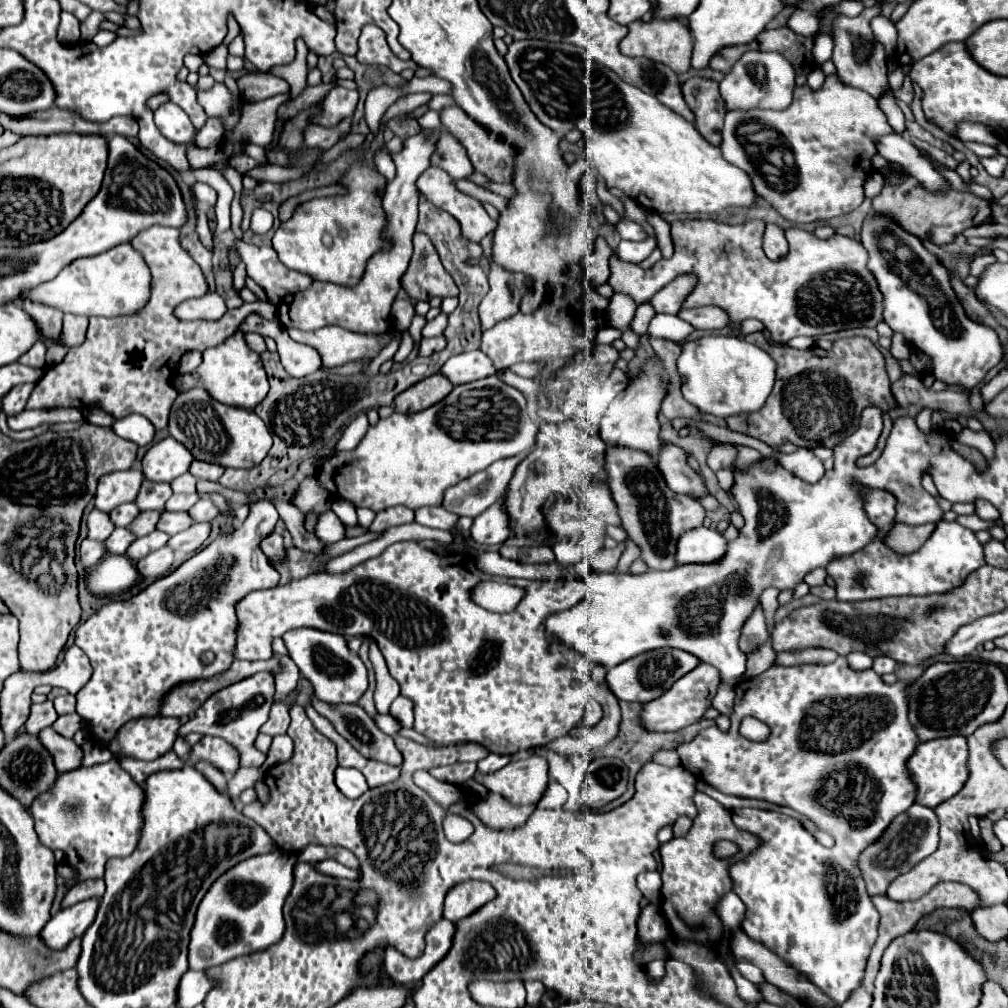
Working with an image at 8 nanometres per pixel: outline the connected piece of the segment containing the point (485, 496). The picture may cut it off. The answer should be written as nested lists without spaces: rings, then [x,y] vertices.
[[[512,456],[500,462],[494,462],[486,470],[476,472],[474,476],[448,488],[444,494],[442,506],[458,516],[472,516],[472,518],[478,516],[504,494],[522,458],[524,456]]]

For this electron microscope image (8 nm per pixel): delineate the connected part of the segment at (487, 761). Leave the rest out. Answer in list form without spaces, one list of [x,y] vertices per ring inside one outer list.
[[[488,754],[484,760],[478,762],[478,772],[490,774],[502,766],[506,766],[510,762],[510,756],[498,756],[498,754]]]

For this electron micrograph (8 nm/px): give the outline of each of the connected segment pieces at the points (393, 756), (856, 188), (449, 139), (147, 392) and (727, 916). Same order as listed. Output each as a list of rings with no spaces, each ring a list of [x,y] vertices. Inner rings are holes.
[[[314,698],[312,706],[322,716],[326,716],[340,732],[340,736],[344,736],[362,756],[392,766],[402,766],[404,758],[396,748],[392,736],[384,734],[358,704],[344,704],[338,708],[330,708],[328,704]]]
[[[830,74],[818,90],[812,90],[810,86],[796,86],[790,108],[782,112],[762,108],[726,112],[720,148],[730,164],[750,174],[754,190],[784,218],[794,224],[808,224],[814,220],[848,214],[862,204],[864,182],[870,176],[872,158],[878,154],[876,140],[892,132],[894,128],[888,124],[886,114],[878,108],[878,102],[868,92],[840,84],[838,74]]]
[[[442,134],[438,138],[438,150],[432,156],[432,164],[442,166],[454,178],[468,178],[474,172],[474,166],[466,156],[466,148],[462,148],[462,144],[458,144],[450,134]],[[452,142],[456,142],[456,150],[452,148]]]
[[[152,226],[140,232],[130,244],[142,252],[150,274],[150,300],[134,316],[92,316],[86,340],[80,346],[68,350],[62,362],[50,366],[42,380],[38,380],[34,392],[28,398],[26,408],[92,408],[98,406],[114,418],[128,414],[146,416],[156,430],[166,428],[170,408],[178,396],[172,386],[178,362],[188,350],[206,350],[222,344],[238,330],[238,324],[250,314],[258,312],[268,320],[276,320],[276,308],[268,302],[252,302],[226,312],[220,320],[178,320],[174,308],[188,298],[200,298],[208,294],[208,284],[198,264],[180,246],[176,228]]]
[[[728,892],[728,894],[722,896],[722,900],[718,902],[718,916],[720,916],[722,922],[726,924],[726,928],[732,932],[732,930],[740,928],[742,916],[746,916],[746,908],[744,908],[742,900],[740,900],[734,892]]]

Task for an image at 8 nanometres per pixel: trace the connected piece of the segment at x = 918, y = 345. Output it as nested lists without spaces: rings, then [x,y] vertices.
[[[880,216],[868,218],[862,226],[860,240],[870,254],[870,270],[876,276],[878,286],[884,294],[886,324],[894,332],[900,332],[910,346],[914,346],[918,352],[926,354],[932,360],[932,376],[936,380],[942,380],[946,384],[962,384],[966,388],[978,386],[986,378],[986,374],[1002,362],[1002,358],[1004,358],[1002,342],[990,326],[974,322],[964,312],[964,308],[950,284],[950,274],[940,264],[940,260],[922,246],[920,238],[916,238],[914,234],[908,234],[898,224],[892,224],[892,220],[888,220],[888,218],[880,218]]]

